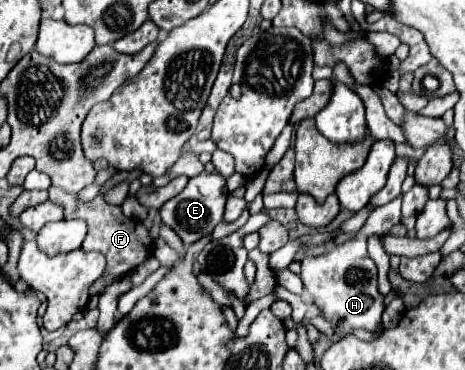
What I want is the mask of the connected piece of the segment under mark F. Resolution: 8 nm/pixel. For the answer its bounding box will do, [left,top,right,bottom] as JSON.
[48,187,152,295]

